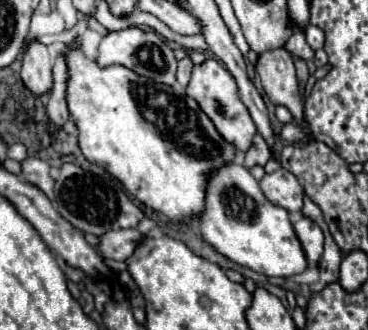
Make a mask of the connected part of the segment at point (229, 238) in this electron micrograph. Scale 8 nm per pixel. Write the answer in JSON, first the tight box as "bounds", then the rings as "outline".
{"bounds":[195,163,307,277],"outline":[[[235,163],[209,171],[205,209],[195,217],[205,243],[237,265],[249,267],[267,277],[291,277],[307,269],[307,259],[301,243],[291,227],[289,213],[273,205],[261,191],[253,175]]]}

